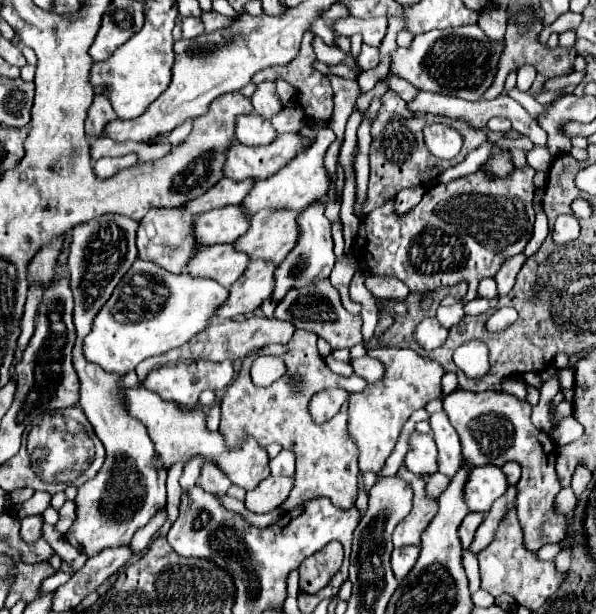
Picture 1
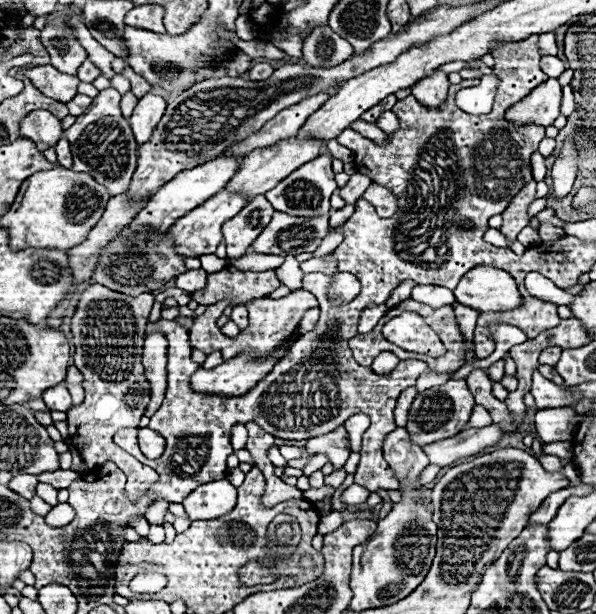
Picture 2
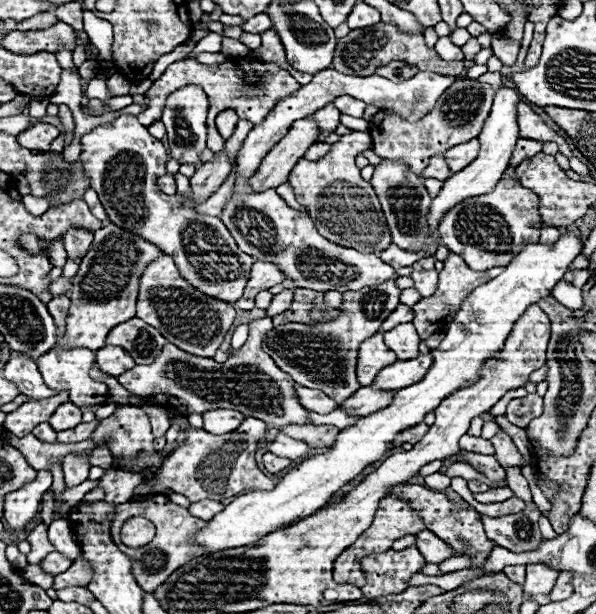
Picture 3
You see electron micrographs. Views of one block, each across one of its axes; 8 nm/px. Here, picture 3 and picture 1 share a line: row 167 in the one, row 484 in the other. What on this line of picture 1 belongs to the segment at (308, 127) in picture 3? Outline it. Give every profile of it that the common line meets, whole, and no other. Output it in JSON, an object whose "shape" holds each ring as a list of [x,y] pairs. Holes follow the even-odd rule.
{"shape":[[[268,476],[258,484],[256,490],[246,492],[246,508],[252,512],[276,510],[290,494],[294,480],[290,476]]]}

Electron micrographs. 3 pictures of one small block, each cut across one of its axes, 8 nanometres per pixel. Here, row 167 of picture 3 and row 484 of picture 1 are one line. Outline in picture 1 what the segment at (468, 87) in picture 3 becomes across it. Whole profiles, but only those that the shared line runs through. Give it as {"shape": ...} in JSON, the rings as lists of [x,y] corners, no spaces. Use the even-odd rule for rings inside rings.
{"shape":[[[404,464],[398,470],[398,478],[406,478],[406,482],[410,482],[410,486],[414,490],[414,508],[394,530],[394,546],[420,544],[422,532],[426,530],[426,526],[432,522],[434,514],[438,512],[438,500],[426,494],[424,480],[416,474],[410,474]]]}

